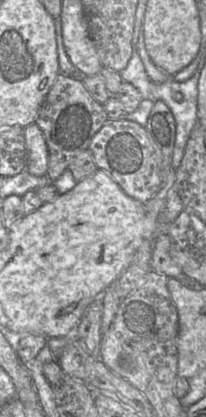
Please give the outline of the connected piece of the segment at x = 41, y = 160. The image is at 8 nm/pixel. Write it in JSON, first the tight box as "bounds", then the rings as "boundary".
{"bounds":[24,123,49,176],"boundary":[[[33,123],[24,129],[27,150],[26,171],[33,176],[44,176],[48,171],[49,152],[43,132]]]}

